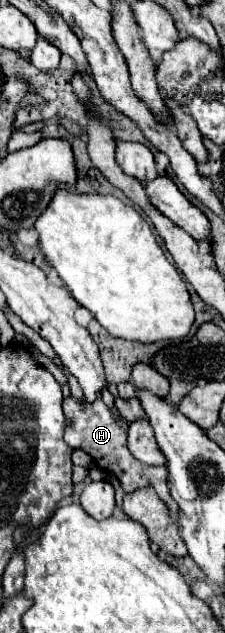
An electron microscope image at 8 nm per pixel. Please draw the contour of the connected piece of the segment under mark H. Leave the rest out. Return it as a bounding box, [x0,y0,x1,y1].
[62,397,178,521]

